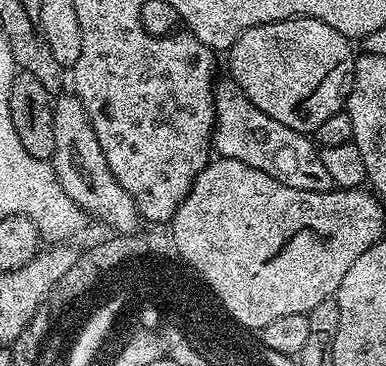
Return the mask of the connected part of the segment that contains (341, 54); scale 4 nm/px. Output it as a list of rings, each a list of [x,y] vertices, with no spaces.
[[[306,16],[257,24],[242,32],[228,49],[228,75],[241,87],[245,97],[263,110],[263,114],[271,114],[275,122],[283,122],[283,126],[291,126],[291,130],[313,134],[327,118],[331,118],[331,114],[346,107],[355,71],[355,51],[349,44],[352,44],[350,37],[339,34],[339,30],[331,30],[327,22]]]

